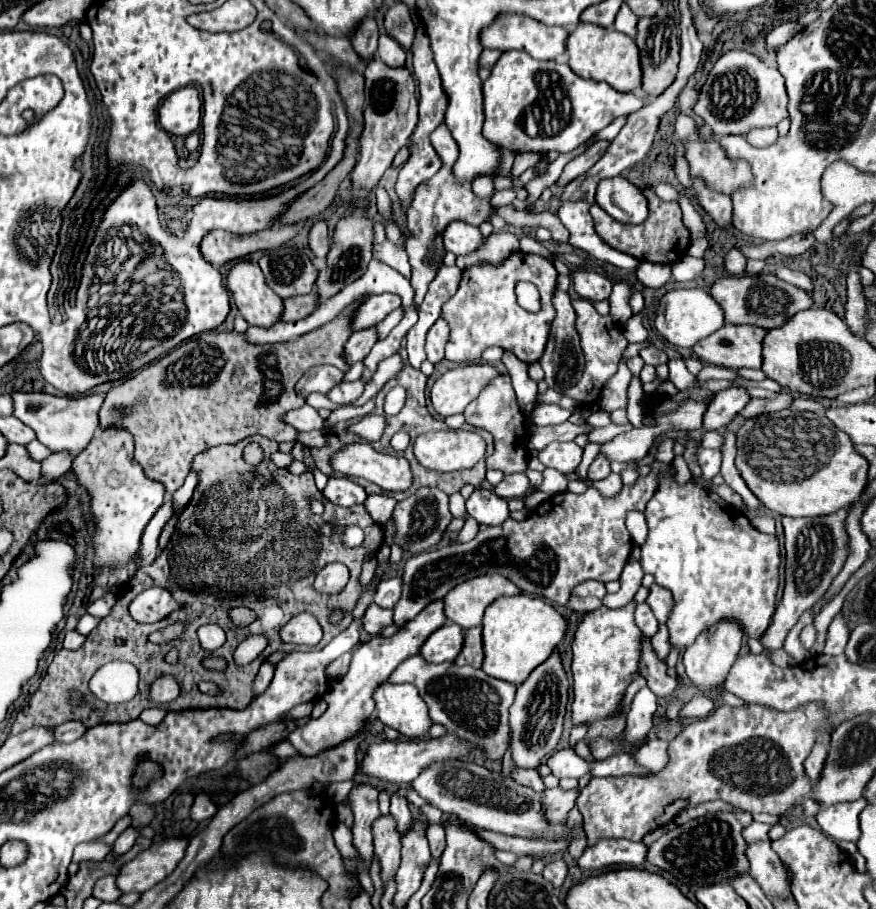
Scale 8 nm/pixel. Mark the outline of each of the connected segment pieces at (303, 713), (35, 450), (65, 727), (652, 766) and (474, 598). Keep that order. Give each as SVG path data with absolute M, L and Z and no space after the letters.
M313 702L303 703L300 704L291 711L289 711L287 714L282 715L282 717L278 718L277 722L283 721L285 718L294 718L294 719L300 719L303 717L308 717L311 715L312 709L313 709Z
M40 441L30 443L30 445L28 445L28 453L30 453L34 459L38 459L38 461L44 461L48 455L52 455L52 451L50 451L46 445L42 445Z
M68 721L54 727L54 737L60 743L72 743L74 739L80 739L84 733L86 733L86 725L82 721Z
M650 737L638 751L634 751L634 757L648 771L662 771L662 767L668 765L668 741Z
M482 575L460 583L444 599L444 615L462 629L482 623L488 603L502 595L518 595L522 589L502 575Z

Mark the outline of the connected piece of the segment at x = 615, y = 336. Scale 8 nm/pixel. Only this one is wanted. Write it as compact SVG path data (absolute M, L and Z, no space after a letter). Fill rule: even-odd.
M576 299L572 301L574 305L574 311L576 311L576 331L580 335L580 347L582 347L582 353L584 353L584 359L586 359L586 365L584 365L584 373L582 373L582 379L574 385L574 391L566 391L564 395L580 401L580 403L596 403L598 401L598 395L600 395L600 389L604 387L604 383L618 371L618 361L628 345L626 337L622 335L622 329L620 325L616 325L612 321L612 317L602 317L596 313L594 305L586 299Z

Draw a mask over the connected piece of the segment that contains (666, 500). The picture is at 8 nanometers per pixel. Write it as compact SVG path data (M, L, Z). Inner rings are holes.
M674 475L662 477L656 495L648 501L646 509L648 537L642 545L642 569L654 575L656 583L668 589L674 597L674 607L668 615L670 645L678 651L690 647L700 633L714 629L722 621L734 621L740 625L746 639L762 639L772 623L776 611L778 591L778 567L780 567L780 545L776 535L764 535L752 527L742 511L728 505L716 493L696 487L692 483L680 487Z

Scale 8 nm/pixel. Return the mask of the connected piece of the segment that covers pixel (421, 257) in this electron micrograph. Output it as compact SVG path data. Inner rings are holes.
M442 123L438 129L432 131L430 135L430 143L434 147L434 151L438 153L438 157L442 159L442 169L436 173L436 177L432 177L430 181L422 183L422 187L418 187L418 191L414 193L414 203L410 205L410 211L408 211L408 219L406 219L406 225L408 225L408 231L410 231L410 239L406 241L406 251L410 255L410 265L412 265L412 277L410 277L410 283L416 291L416 305L422 303L426 291L428 291L428 285L430 281L436 277L436 267L430 265L426 261L428 257L428 245L438 237L442 235L442 231L452 223L452 221L464 221L468 225L480 225L488 213L490 213L490 203L488 199L482 199L482 205L474 205L476 199L472 195L472 189L470 185L460 185L456 183L454 175L452 175L452 165L458 157L458 147L448 131L448 127Z

